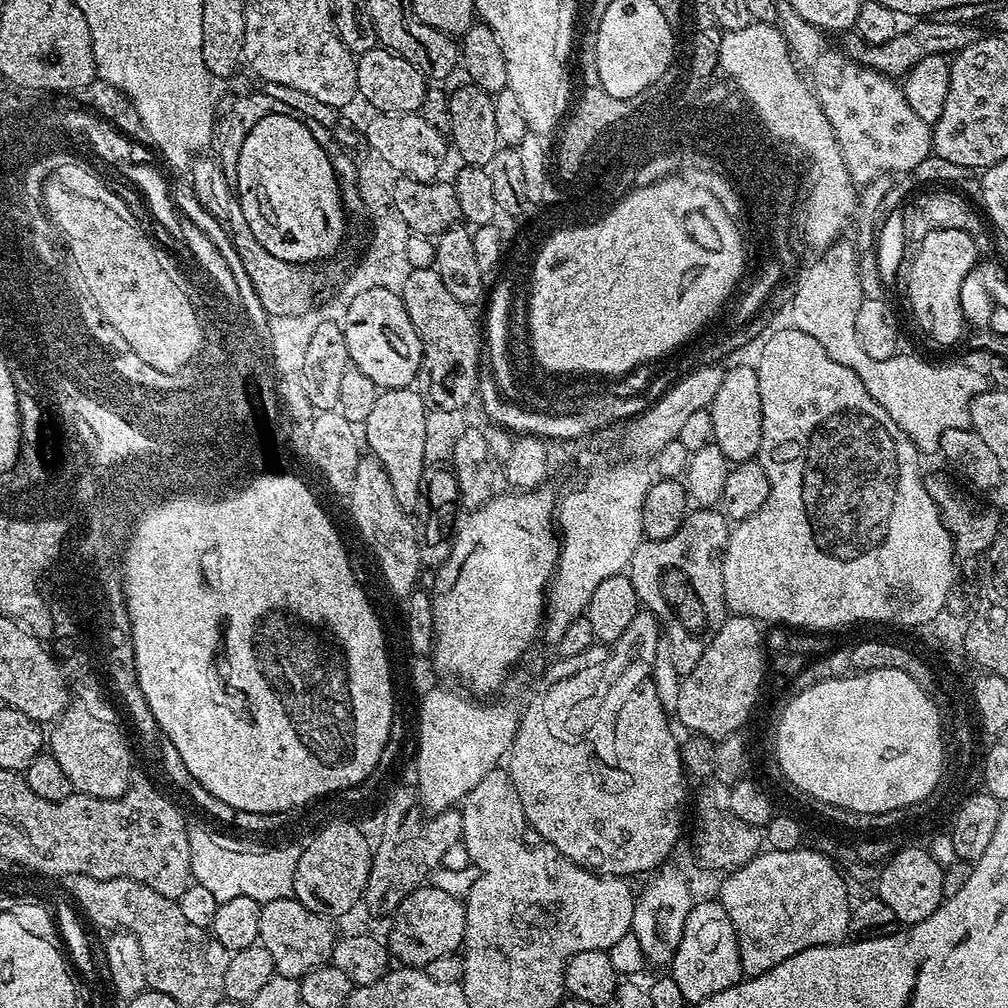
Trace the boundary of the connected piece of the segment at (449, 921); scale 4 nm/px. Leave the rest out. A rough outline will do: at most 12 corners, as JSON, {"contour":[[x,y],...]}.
{"contour":[[415,888],[386,935],[401,965],[459,953],[461,897]]}

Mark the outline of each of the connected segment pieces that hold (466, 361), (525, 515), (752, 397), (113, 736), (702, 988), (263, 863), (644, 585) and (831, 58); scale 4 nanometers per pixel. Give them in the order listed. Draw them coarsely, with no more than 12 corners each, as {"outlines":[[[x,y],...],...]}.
{"outlines":[[[435,267],[399,290],[429,409],[478,396],[482,328]],[[558,496],[459,521],[435,569],[439,662],[477,697],[541,635]],[[729,367],[710,405],[712,443],[729,465],[756,460],[762,394]],[[88,706],[46,736],[81,796],[113,800],[131,784],[127,742]],[[719,899],[693,903],[670,975],[692,1006],[740,983]],[[188,829],[192,879],[218,901],[287,900],[300,848]],[[689,511],[643,539],[626,575],[664,623],[681,677],[730,609],[722,566],[730,521]],[[788,37],[853,184],[909,173],[931,127],[893,77]]]}

